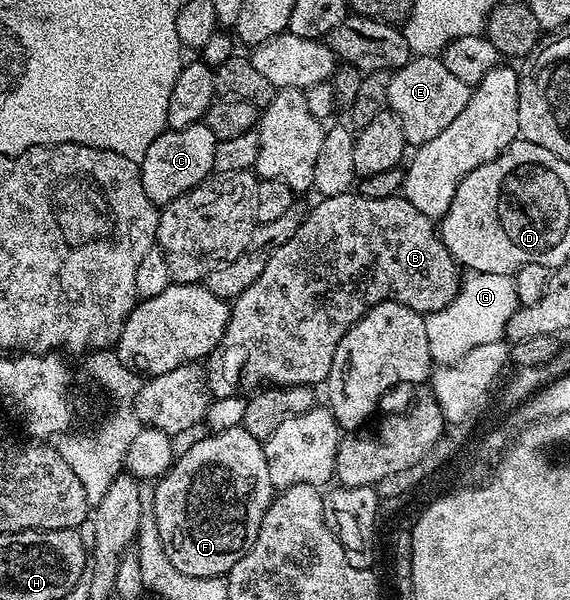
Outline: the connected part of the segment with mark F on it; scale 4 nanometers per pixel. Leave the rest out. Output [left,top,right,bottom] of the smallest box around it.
[152,427,276,578]

